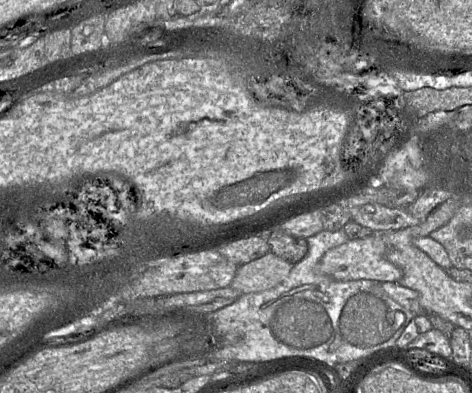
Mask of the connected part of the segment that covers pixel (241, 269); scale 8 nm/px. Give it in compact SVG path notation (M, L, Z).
M268 252L247 264L238 266L230 287L242 293L261 292L281 283L293 264Z

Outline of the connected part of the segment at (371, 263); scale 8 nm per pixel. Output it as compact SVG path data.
M381 234L349 240L328 250L317 263L317 273L327 275L337 281L369 279L378 282L398 282L402 270L386 258L385 244Z

